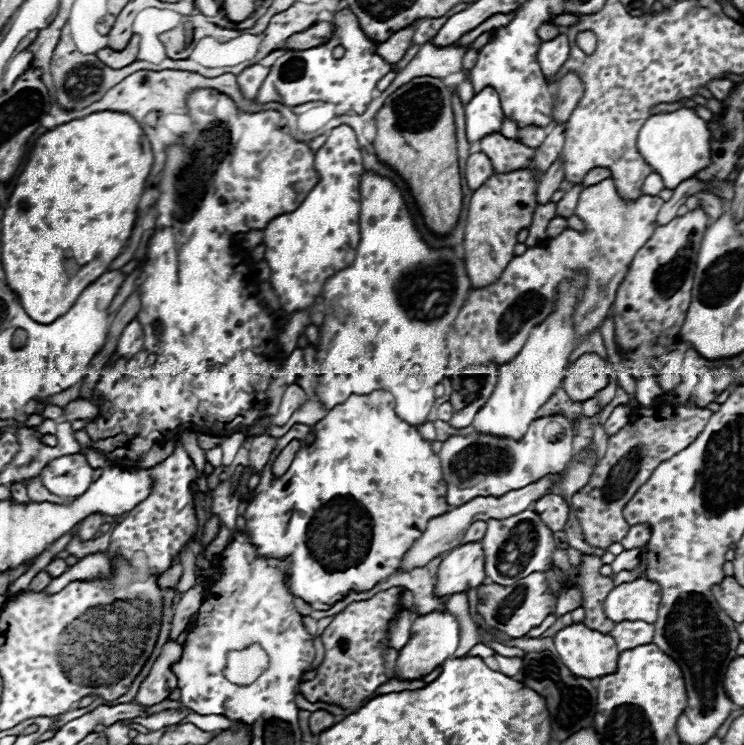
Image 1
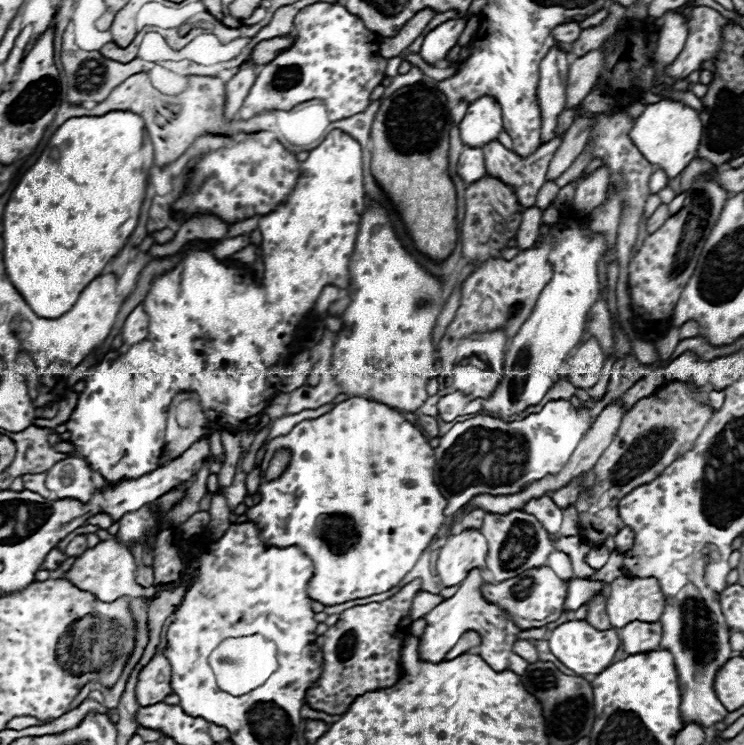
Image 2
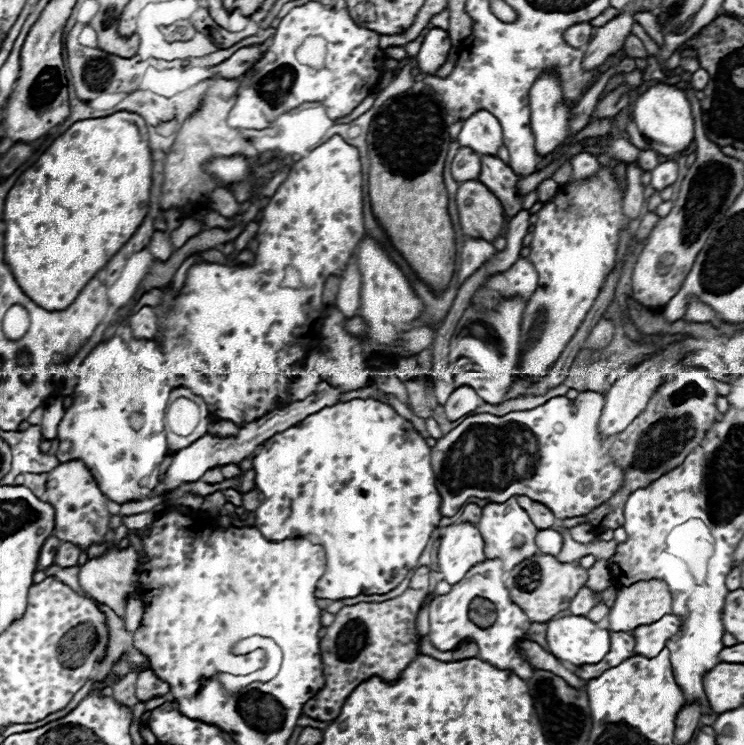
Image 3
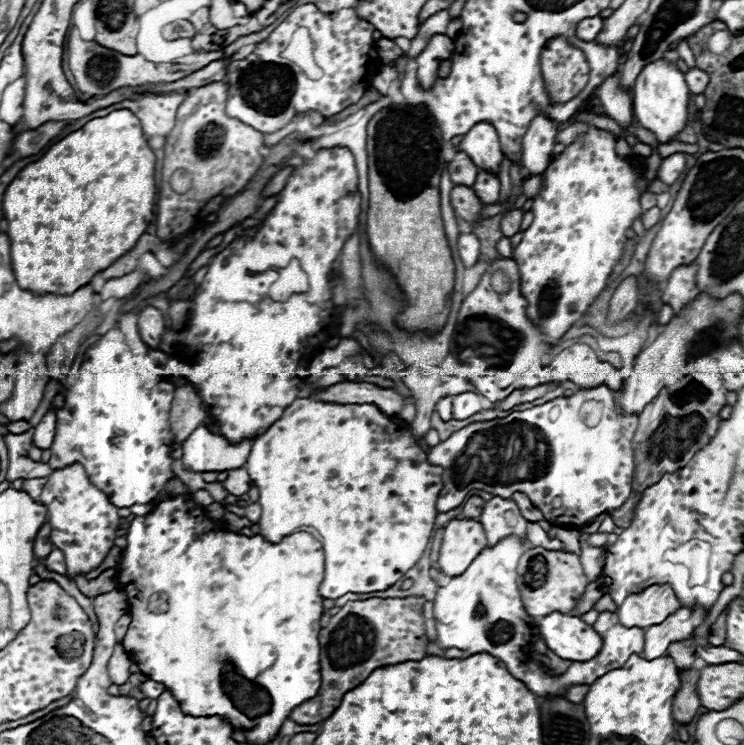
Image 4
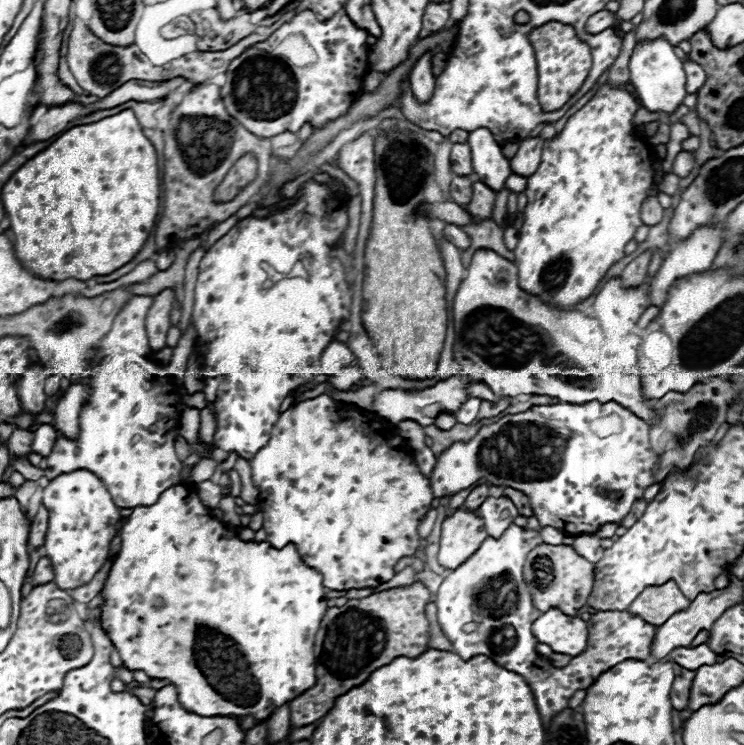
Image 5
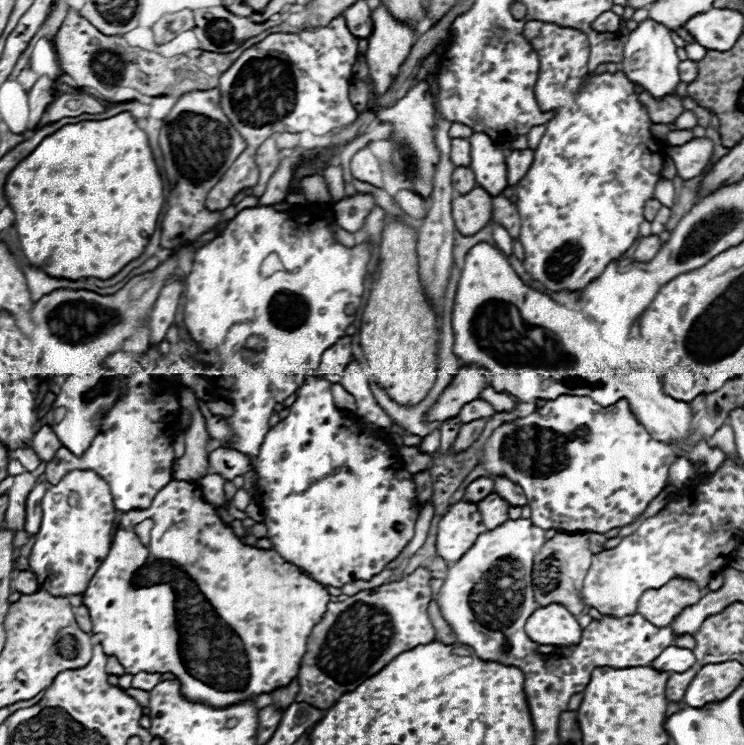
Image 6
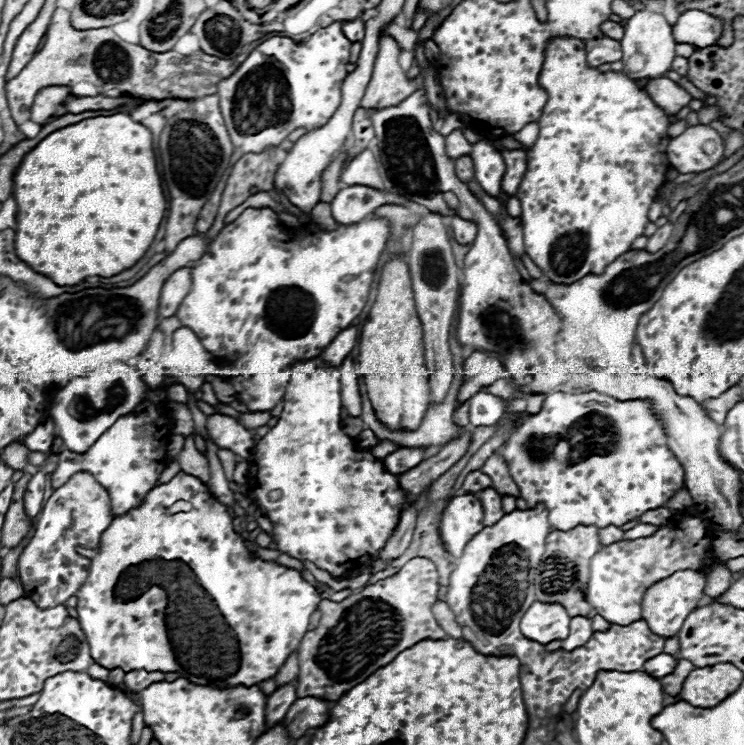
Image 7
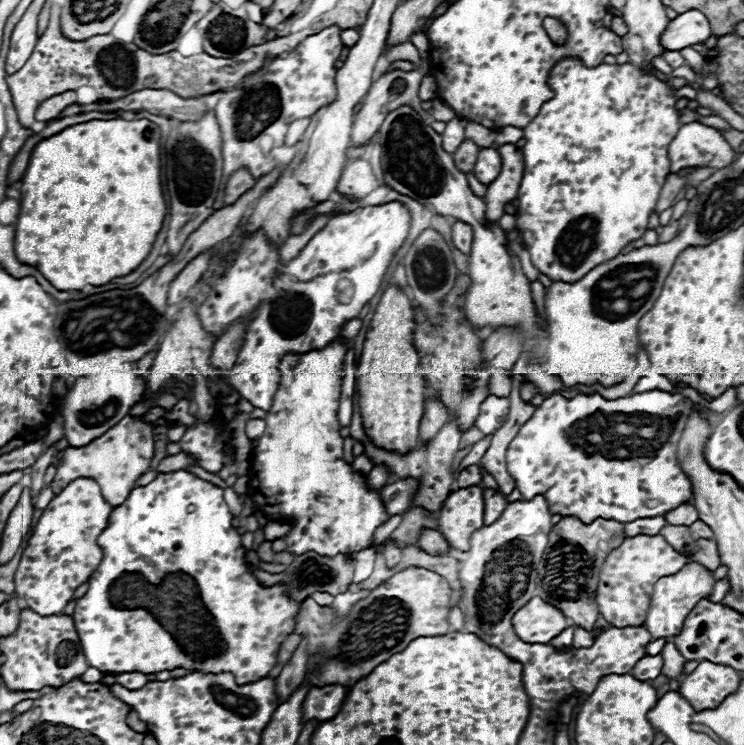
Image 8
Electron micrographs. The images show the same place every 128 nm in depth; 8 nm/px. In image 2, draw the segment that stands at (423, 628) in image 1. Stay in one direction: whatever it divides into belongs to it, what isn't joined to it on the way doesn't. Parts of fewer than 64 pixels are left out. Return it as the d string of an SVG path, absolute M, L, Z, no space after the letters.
M476 570L476 572L470 572L460 590L444 600L442 604L438 604L434 610L430 610L424 620L426 620L426 628L424 628L424 634L420 636L420 642L418 642L418 656L420 660L426 660L426 662L440 662L446 658L446 654L452 650L452 646L458 642L458 638L466 632L466 630L476 630L480 636L482 636L482 658L488 662L488 666L496 672L502 672L502 670L512 670L514 674L522 676L524 670L528 668L528 662L520 656L516 656L512 650L512 644L516 640L516 634L520 632L510 620L508 620L508 614L504 614L504 610L500 610L498 606L486 602L480 594L480 586L482 586L482 572Z

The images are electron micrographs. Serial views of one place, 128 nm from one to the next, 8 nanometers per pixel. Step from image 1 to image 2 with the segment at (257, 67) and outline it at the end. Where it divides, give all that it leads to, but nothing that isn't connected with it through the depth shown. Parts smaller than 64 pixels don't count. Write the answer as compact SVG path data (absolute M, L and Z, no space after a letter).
M244 64L240 68L240 72L232 80L226 82L226 92L228 92L226 118L234 118L236 116L236 112L244 104L244 98L250 92L254 80L256 80L256 66L254 64Z

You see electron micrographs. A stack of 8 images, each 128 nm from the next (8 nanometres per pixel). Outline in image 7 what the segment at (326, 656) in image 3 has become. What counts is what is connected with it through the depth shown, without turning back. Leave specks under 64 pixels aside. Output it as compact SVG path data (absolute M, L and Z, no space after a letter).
M414 558L406 562L396 576L370 584L342 602L322 600L318 606L322 612L320 626L308 630L298 648L300 674L296 696L316 696L336 702L346 690L364 682L384 664L390 664L412 644L426 638L446 638L446 632L432 616L438 586L438 572L432 560Z

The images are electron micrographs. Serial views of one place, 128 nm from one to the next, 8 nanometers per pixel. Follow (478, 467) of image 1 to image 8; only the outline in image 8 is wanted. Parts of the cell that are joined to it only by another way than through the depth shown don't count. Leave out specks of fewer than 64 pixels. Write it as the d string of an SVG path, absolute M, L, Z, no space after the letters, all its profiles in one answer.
M650 390L616 400L604 400L600 394L576 394L574 398L552 394L536 408L532 418L520 428L508 446L506 466L524 500L544 496L550 512L564 518L574 516L584 524L590 524L596 518L626 524L638 518L664 516L666 512L692 500L692 484L682 472L676 456L676 446L692 408L704 412L712 426L716 426L716 414L712 410L692 404L680 394L668 394L662 390Z

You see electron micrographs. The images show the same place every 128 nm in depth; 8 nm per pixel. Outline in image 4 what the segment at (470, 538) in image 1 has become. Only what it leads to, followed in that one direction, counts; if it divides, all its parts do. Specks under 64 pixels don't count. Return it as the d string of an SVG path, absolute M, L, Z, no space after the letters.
M478 496L468 498L466 504L464 504L464 518L474 518L474 520L478 520L482 508L484 508L484 500L482 500L482 498L478 498Z

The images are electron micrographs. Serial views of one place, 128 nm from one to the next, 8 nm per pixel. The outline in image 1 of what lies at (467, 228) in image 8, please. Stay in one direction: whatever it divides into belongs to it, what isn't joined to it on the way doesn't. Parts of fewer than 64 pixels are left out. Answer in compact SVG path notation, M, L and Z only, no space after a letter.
M494 132L480 142L480 150L492 160L496 172L512 172L520 168L528 168L534 156L534 148L520 144L518 140L510 140L500 132Z

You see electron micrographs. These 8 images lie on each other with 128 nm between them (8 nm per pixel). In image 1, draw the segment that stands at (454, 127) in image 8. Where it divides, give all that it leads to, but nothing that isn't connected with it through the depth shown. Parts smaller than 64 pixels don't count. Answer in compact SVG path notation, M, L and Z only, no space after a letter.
M482 152L470 154L470 158L466 162L466 182L468 182L470 190L480 188L480 184L484 184L484 180L488 180L488 176L492 176L492 174L494 174L492 162Z

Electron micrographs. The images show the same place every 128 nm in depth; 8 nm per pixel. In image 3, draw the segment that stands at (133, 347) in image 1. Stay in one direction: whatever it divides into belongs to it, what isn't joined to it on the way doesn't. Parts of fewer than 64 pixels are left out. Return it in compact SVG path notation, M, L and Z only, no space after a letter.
M144 306L140 308L136 314L132 314L128 318L128 324L130 324L130 330L132 330L132 336L136 340L152 340L156 336L156 314L154 314L154 308L150 306Z

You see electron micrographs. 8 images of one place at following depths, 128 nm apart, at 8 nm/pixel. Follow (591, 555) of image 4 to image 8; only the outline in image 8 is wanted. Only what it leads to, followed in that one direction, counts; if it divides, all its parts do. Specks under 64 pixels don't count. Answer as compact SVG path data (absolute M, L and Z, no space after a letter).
M656 516L652 520L634 520L632 524L624 524L624 536L632 538L638 534L648 534L648 536L656 536L660 532L662 526L666 526L668 522L662 516Z

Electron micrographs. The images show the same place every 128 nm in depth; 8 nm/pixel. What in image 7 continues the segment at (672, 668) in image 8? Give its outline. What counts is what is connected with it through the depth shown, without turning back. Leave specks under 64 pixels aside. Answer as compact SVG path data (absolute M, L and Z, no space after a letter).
M680 660L678 666L676 666L676 670L674 670L672 674L660 678L660 684L662 684L664 692L670 694L670 696L678 696L680 690L682 690L684 680L688 678L688 672L692 672L692 668L694 668L692 662L688 662L688 660Z

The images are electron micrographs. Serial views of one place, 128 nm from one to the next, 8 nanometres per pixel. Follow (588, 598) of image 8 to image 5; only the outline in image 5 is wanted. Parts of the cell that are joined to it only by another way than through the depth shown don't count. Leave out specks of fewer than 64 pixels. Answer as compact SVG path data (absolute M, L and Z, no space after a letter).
M542 544L528 554L524 580L528 580L528 590L532 592L532 604L536 604L540 612L558 608L568 616L576 616L578 610L586 606L588 596L592 594L594 566L586 562L572 546Z

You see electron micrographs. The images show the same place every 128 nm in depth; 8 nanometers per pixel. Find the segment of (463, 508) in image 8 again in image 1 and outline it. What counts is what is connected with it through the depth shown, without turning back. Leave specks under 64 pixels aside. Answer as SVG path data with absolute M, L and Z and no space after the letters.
M464 544L450 550L436 574L436 596L446 598L452 594L462 594L470 588L478 588L486 580L484 552L482 544Z

